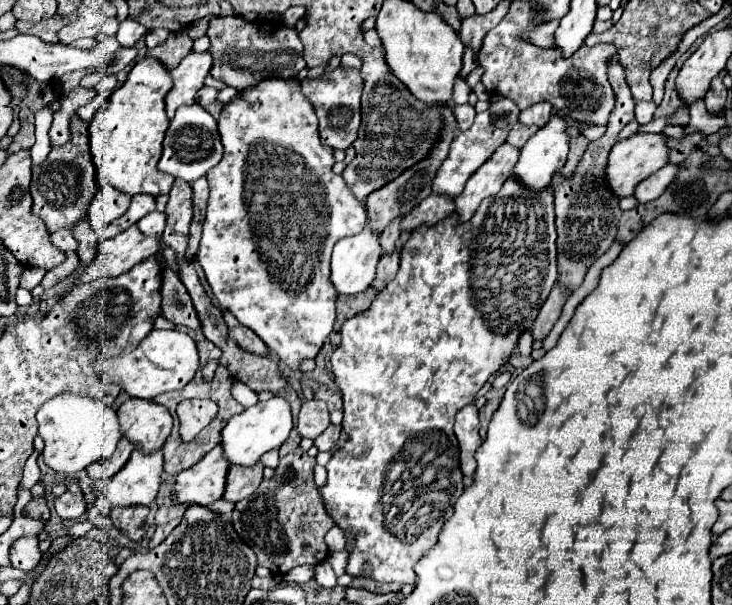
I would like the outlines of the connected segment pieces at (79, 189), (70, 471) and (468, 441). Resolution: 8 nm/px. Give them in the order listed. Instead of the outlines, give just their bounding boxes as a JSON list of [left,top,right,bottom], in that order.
[[31,113,97,233],[37,393,123,475],[455,403,481,475]]

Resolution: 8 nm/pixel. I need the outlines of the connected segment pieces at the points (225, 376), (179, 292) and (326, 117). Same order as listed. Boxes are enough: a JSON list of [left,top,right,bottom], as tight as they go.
[[153,365,243,421],[163,267,201,329],[301,67,363,149]]

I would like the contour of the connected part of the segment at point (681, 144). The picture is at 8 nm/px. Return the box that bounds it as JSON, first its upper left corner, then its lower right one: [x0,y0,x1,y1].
[667,131,701,163]

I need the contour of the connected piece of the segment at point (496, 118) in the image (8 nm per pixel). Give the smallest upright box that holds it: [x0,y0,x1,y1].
[433,99,519,199]

